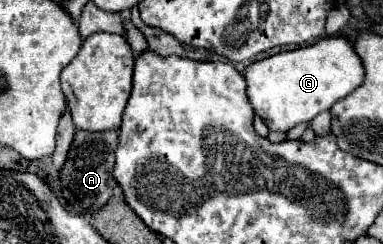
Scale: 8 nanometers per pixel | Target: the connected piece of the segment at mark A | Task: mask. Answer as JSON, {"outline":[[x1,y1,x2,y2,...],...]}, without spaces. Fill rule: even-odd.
{"outline":[[76,130,68,160,64,162,62,170,58,172,58,182,62,188,62,196,80,216,92,216,100,210,112,196,116,182,112,180,114,168,114,150,116,150,116,132,84,132]]}

